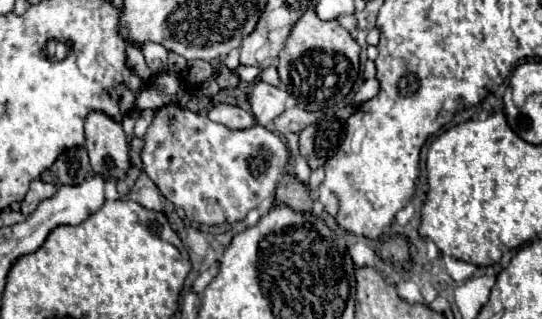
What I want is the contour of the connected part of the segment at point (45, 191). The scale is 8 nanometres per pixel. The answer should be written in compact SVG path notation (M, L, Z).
M34 180L30 184L30 190L22 202L22 214L28 216L30 212L34 212L34 208L44 200L44 198L50 198L52 194L56 192L56 186L54 184L48 184L48 182L42 182L42 180Z

